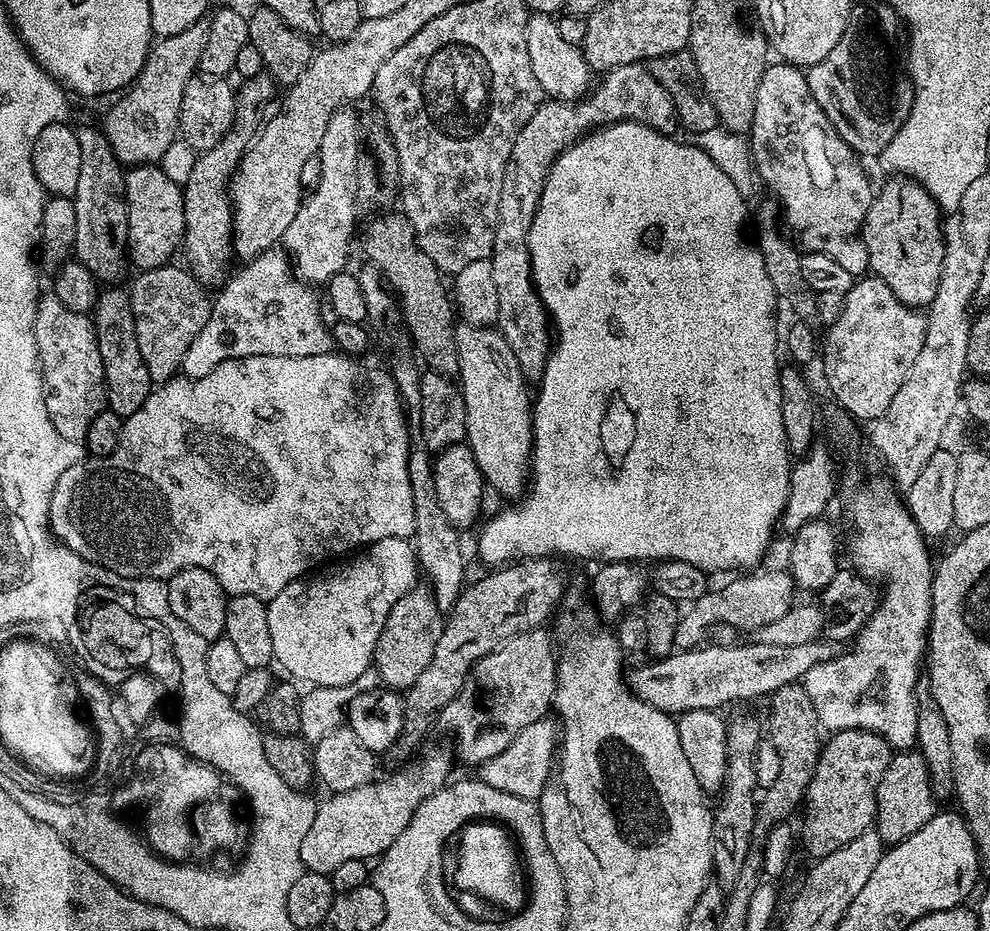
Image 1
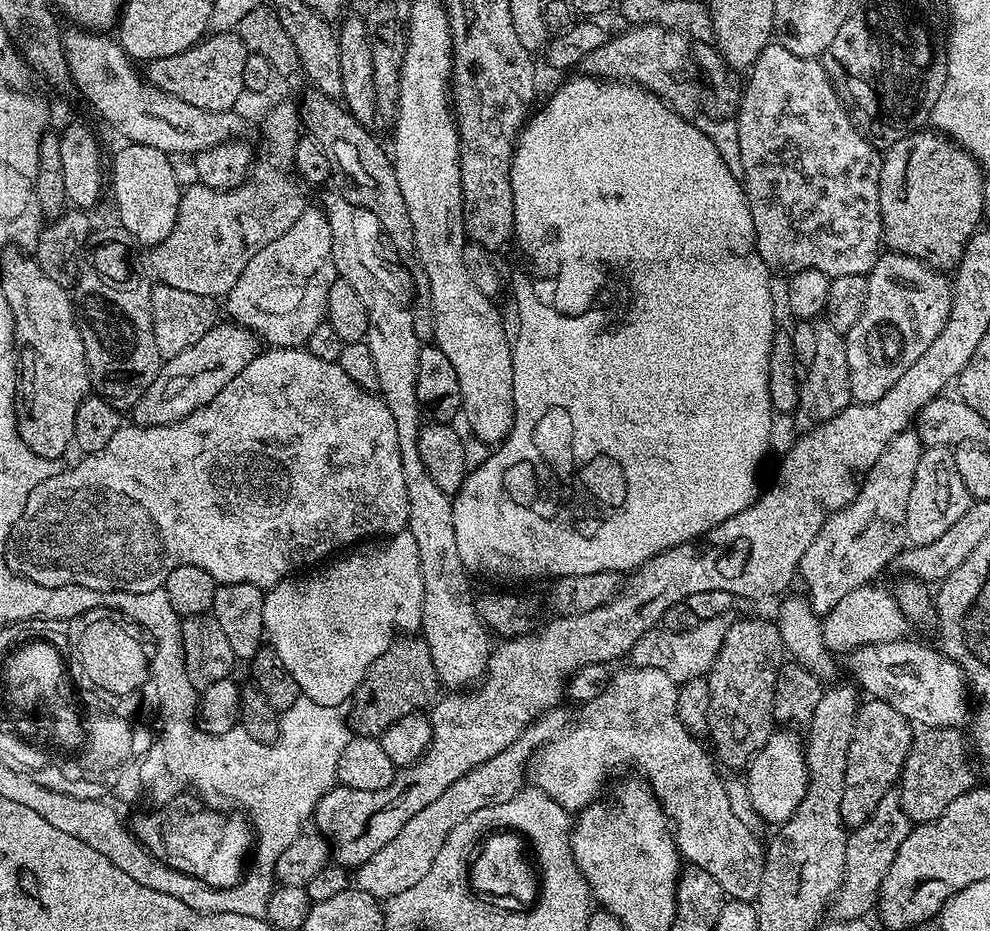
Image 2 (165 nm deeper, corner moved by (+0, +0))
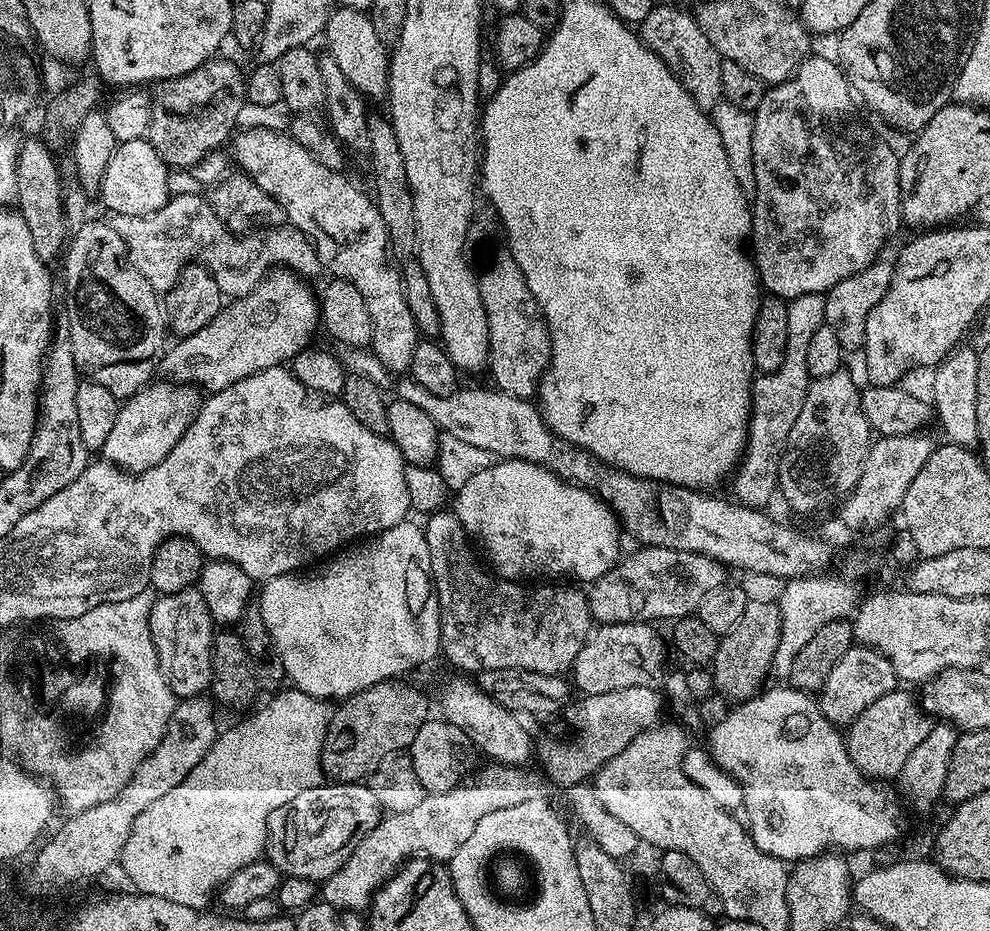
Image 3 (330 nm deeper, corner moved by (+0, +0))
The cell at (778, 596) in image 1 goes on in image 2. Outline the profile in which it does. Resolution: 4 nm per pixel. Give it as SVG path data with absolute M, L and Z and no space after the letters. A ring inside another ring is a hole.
M719 616L713 620L701 620L693 629L684 633L672 633L661 626L647 632L632 647L630 660L637 668L653 668L670 674L670 678L676 681L677 685L685 684L699 676L707 677L712 668L714 658L718 658L718 650L722 650L724 635L728 629L729 621Z

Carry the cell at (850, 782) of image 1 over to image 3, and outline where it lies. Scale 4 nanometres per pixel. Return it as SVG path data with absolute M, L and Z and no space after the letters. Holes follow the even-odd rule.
M903 690L887 692L870 702L870 706L866 706L866 710L862 710L862 714L858 714L858 718L847 725L848 753L862 775L877 782L895 781L902 766L906 766L906 758L910 758L914 746L918 746L918 742L930 734L933 723L933 717L925 712L923 703L917 697L915 700Z

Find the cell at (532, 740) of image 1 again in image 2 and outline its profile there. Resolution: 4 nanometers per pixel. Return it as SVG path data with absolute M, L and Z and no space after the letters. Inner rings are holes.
M627 666L621 672L613 671L611 673L608 685L602 690L602 694L598 694L590 702L586 702L579 709L580 721L576 725L569 727L561 732L555 739L549 741L548 744L542 745L533 753L531 760L528 761L526 776L530 781L531 787L537 788L538 791L544 792L550 798L554 798L554 802L558 802L558 806L562 806L570 814L578 814L587 804L591 804L593 800L601 795L600 787L604 784L604 779L608 776L611 768L620 768L623 764L629 764L632 768L637 768L639 775L647 780L649 788L655 794L660 805L663 806L665 814L668 816L671 827L674 829L676 837L676 847L680 849L681 857L687 863L698 866L702 870L706 870L706 874L711 874L718 882L718 886L722 886L725 897L733 900L755 901L758 890L762 886L762 870L764 869L764 853L765 845L760 844L760 836L752 832L746 826L742 826L742 821L735 816L733 808L730 806L730 798L726 794L723 786L723 778L718 769L718 764L710 755L709 749L699 744L697 737L686 726L682 726L682 722L678 722L678 685L676 681L670 678L670 674L666 674L662 670L654 670L653 668L637 668L635 666Z

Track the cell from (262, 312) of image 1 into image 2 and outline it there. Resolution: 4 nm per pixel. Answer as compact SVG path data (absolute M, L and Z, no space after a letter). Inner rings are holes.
M220 322L194 346L186 346L182 354L169 356L163 361L158 378L150 382L146 394L131 409L130 416L137 424L173 424L206 406L258 354L258 337L249 328L235 322Z

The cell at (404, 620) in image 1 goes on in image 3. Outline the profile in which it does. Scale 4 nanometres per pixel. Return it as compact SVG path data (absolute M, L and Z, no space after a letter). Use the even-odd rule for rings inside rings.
M399 679L384 680L348 699L339 701L326 730L320 755L321 773L329 781L355 784L375 772L388 756L403 753L414 742L414 734L429 719L428 700L416 688L400 684Z

